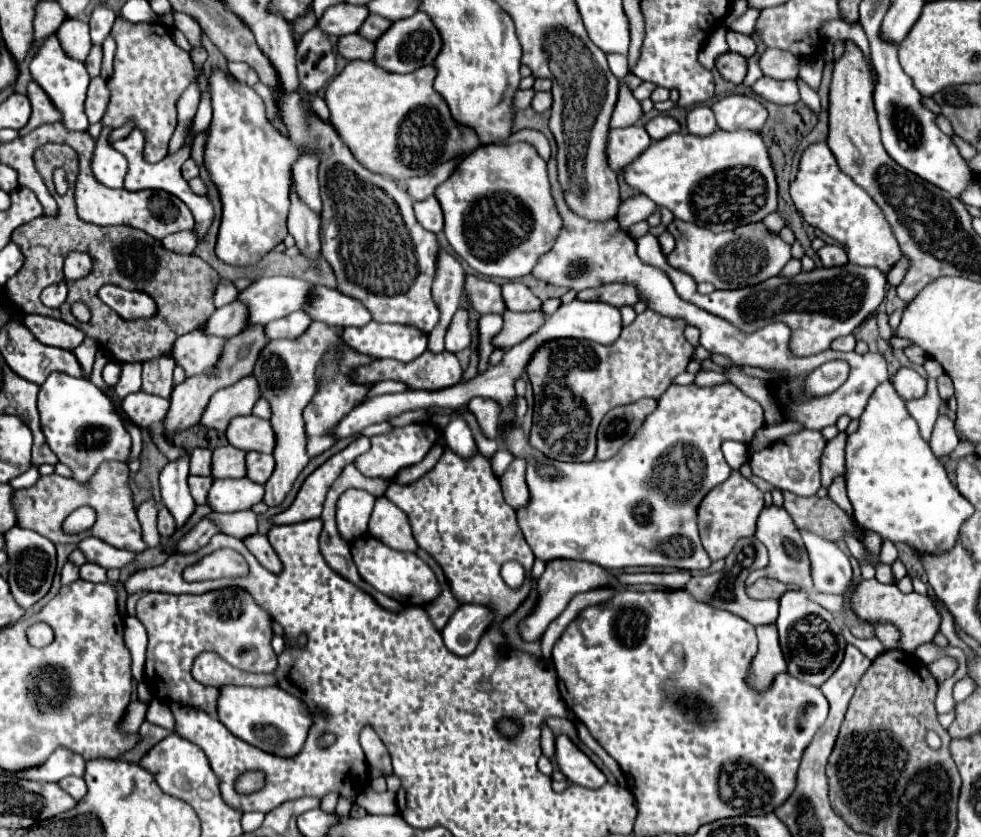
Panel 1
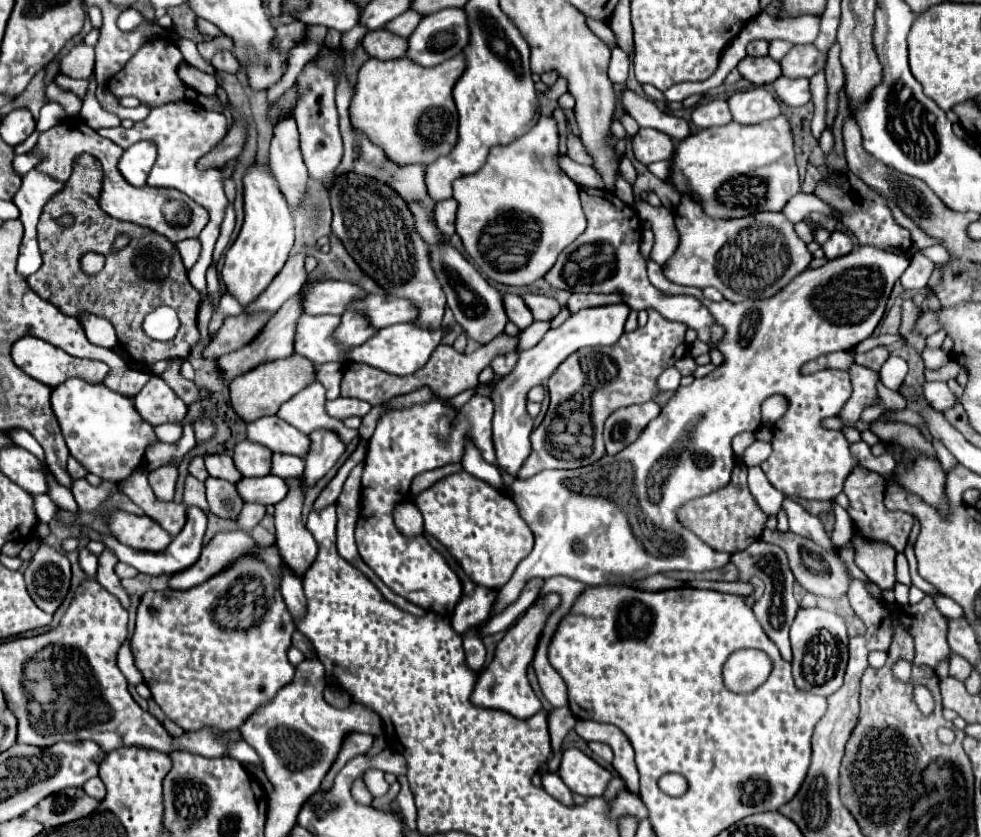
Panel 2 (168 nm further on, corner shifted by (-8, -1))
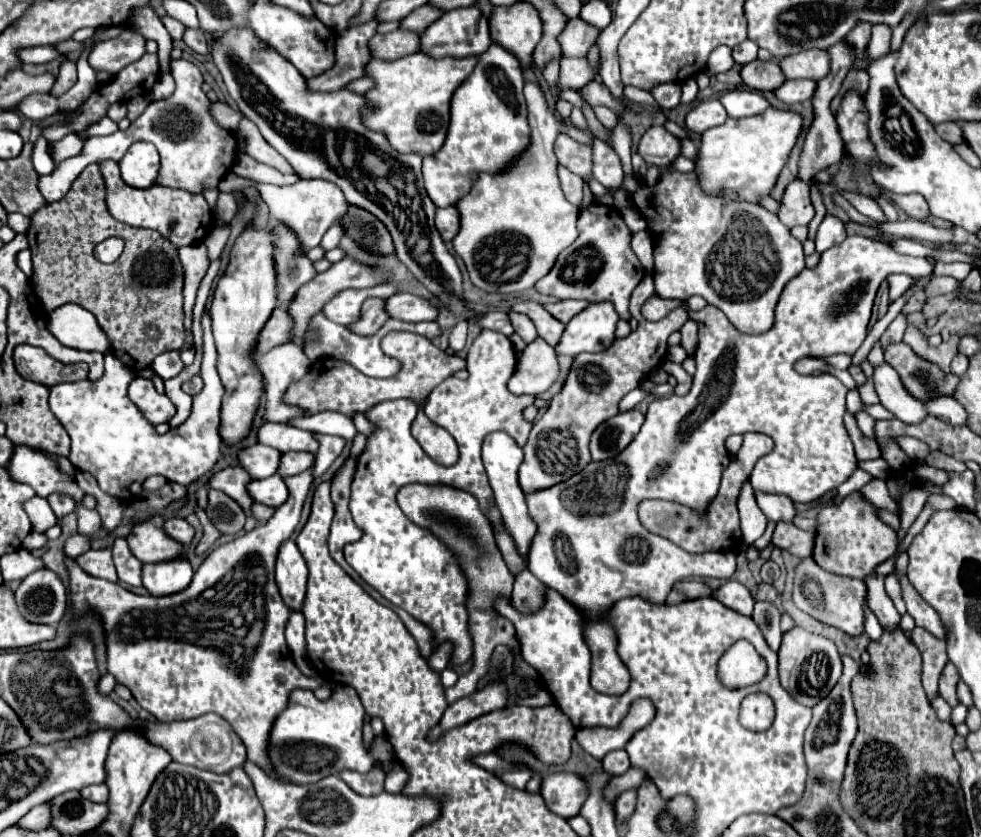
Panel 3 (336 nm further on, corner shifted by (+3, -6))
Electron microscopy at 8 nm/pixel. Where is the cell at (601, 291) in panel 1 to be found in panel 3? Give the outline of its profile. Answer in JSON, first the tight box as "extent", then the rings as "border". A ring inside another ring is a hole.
{"extent":[543,300,589,324],"border":[[[561,300],[555,304],[543,304],[543,308],[563,324],[567,324],[575,314],[579,314],[587,306],[589,306],[589,302],[585,302],[585,300]]]}

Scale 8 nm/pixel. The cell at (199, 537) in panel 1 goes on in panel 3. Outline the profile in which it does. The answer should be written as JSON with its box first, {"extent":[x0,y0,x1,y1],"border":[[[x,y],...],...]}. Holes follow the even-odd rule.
{"extent":[253,502,275,522],"border":[[[255,502],[255,506],[253,506],[253,514],[259,522],[267,522],[273,516],[273,512],[275,512],[273,506],[265,506],[265,504],[259,504],[259,502]]]}

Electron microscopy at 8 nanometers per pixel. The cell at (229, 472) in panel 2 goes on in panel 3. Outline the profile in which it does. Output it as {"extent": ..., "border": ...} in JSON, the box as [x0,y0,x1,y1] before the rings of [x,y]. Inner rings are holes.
{"extent":[209,466,257,530],"border":[[[235,466],[235,468],[225,468],[221,472],[215,472],[209,480],[209,486],[215,488],[215,490],[221,490],[225,492],[227,496],[231,496],[247,514],[247,522],[245,522],[245,530],[253,530],[257,526],[253,514],[251,514],[251,506],[253,506],[253,498],[251,494],[247,492],[247,484],[251,482],[253,478],[247,474],[247,470],[243,470],[241,466]]]}

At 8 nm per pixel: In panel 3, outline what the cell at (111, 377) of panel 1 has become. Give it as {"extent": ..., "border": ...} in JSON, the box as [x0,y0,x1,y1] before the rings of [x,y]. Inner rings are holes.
{"extent":[15,344,87,386],"border":[[[21,344],[15,348],[15,366],[19,374],[27,380],[35,380],[45,386],[55,386],[61,382],[75,382],[87,378],[87,364],[61,364],[51,358],[43,348],[33,348],[29,344]]]}

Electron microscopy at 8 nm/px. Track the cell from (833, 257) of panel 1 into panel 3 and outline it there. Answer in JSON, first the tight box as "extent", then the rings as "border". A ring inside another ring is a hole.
{"extent":[815,214,846,252],"border":[[[825,214],[823,222],[819,224],[819,230],[817,230],[817,240],[815,240],[817,252],[823,252],[823,250],[831,248],[833,244],[843,242],[846,237],[845,222],[839,220],[837,216]]]}

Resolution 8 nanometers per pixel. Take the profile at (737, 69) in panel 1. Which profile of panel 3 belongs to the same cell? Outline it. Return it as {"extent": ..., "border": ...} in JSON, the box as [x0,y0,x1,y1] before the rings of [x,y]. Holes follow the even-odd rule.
{"extent":[741,60,785,92],"border":[[[753,60],[751,64],[743,66],[741,76],[749,88],[759,90],[759,92],[765,92],[765,90],[773,92],[785,82],[785,74],[781,72],[779,64],[773,60],[769,60],[769,62]]]}

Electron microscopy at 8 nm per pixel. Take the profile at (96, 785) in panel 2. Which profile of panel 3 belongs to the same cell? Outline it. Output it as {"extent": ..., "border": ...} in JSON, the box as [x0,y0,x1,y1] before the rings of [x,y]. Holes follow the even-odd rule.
{"extent":[81,784,109,802],"border":[[[97,784],[97,786],[87,786],[81,790],[81,796],[91,800],[91,802],[107,802],[109,800],[109,788],[105,784]]]}

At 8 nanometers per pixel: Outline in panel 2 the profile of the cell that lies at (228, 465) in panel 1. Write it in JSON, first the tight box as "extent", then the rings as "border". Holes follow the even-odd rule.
{"extent":[234,441,272,477],"border":[[[242,441],[234,447],[234,465],[242,477],[264,477],[270,473],[272,451],[250,441]]]}

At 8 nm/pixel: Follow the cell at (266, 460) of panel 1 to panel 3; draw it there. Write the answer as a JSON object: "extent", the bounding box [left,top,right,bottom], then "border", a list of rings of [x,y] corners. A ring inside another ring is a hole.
{"extent":[277,452,315,476],"border":[[[285,452],[277,474],[281,474],[281,476],[301,474],[303,470],[309,470],[313,466],[313,462],[315,462],[315,454],[311,454],[311,452]]]}

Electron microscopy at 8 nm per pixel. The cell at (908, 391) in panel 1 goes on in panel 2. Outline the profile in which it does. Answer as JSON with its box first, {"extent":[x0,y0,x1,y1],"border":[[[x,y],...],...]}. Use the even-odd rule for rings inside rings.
{"extent":[922,381,956,411],"border":[[[926,381],[922,385],[922,395],[936,411],[944,411],[956,403],[956,397],[948,389],[948,385],[940,381]]]}

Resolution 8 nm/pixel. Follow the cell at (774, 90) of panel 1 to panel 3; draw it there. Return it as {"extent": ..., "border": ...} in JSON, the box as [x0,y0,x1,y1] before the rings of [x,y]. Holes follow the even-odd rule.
{"extent":[775,80,817,104],"border":[[[787,80],[779,90],[775,90],[775,96],[781,102],[797,104],[797,102],[811,100],[815,94],[815,88],[817,88],[815,80]]]}

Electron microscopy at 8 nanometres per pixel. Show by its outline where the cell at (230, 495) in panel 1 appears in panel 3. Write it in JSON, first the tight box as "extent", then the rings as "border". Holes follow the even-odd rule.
{"extent":[249,474,289,506],"border":[[[279,474],[265,478],[265,480],[253,480],[249,486],[249,492],[257,502],[263,502],[267,506],[281,506],[289,498],[289,490]]]}

